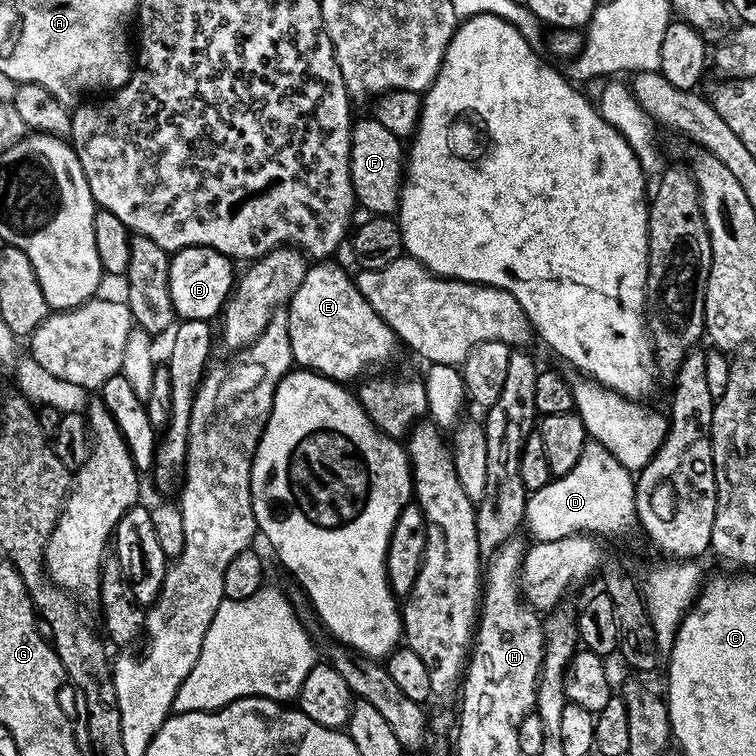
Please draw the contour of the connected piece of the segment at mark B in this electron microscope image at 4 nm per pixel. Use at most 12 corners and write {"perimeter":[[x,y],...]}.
{"perimeter":[[179,248],[168,262],[181,321],[221,315],[233,261],[213,248]]}

